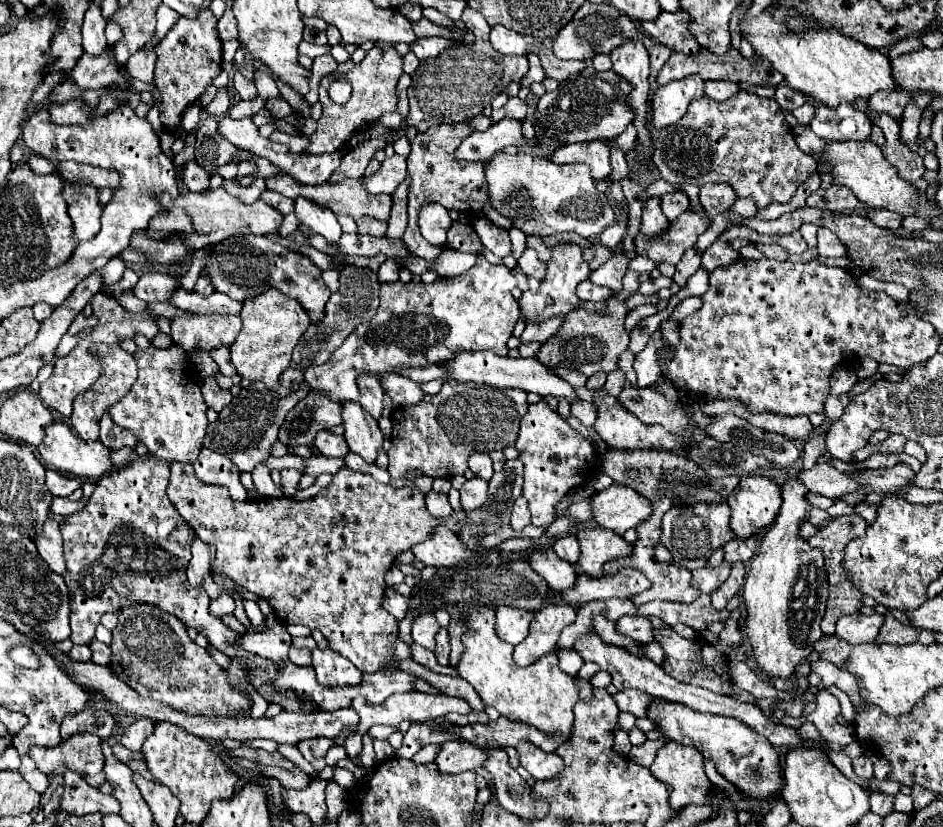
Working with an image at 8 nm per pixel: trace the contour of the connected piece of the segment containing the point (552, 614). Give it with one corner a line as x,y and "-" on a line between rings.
550,604
534,614
528,636
514,646
514,662
528,666
542,654
556,648
560,632
576,620
576,610
570,604

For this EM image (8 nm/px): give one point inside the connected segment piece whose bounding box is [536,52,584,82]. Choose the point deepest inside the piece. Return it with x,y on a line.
555,68

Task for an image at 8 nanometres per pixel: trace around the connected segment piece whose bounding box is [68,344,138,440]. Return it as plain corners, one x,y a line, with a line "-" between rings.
94,344
94,352
98,352
98,356
102,356
104,372
92,384
92,388
88,392
80,394
74,400
74,410
72,410
70,418
68,418
68,424
72,426
72,430
76,432
76,436
82,438
82,440
98,440
98,424
100,424
100,418
110,410
110,406
114,406
118,400
122,400
126,396
126,392
130,392
132,384
138,378
136,360
128,352
124,352
118,344
114,344
114,346

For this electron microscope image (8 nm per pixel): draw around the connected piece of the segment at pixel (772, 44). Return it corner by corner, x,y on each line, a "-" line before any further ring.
768,12
740,24
740,28
754,50
784,74
788,86
828,108
838,108
842,102
856,104
856,100
870,98
874,92
892,92
896,88
890,60
882,52
842,36
836,28
790,32
780,22
774,22

